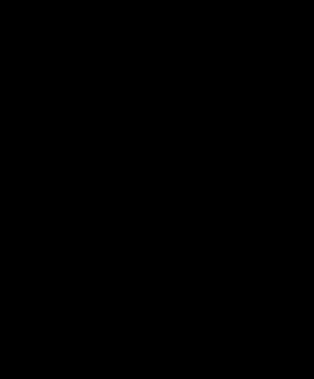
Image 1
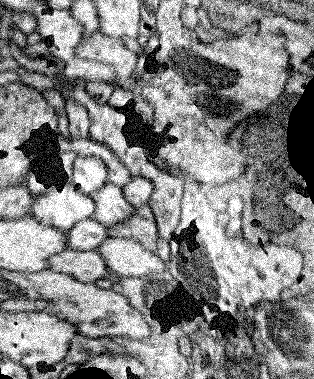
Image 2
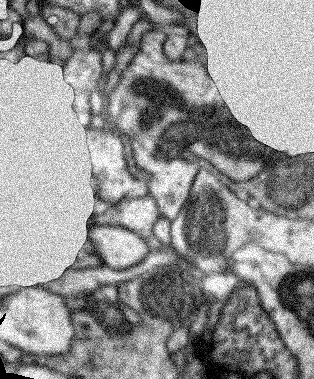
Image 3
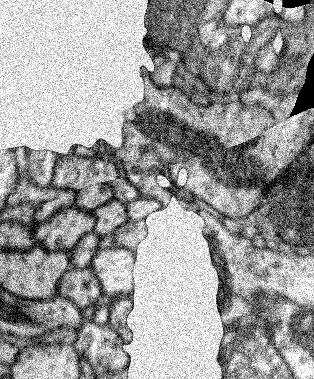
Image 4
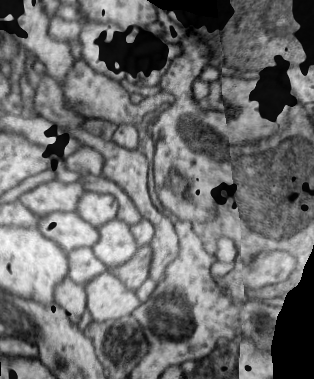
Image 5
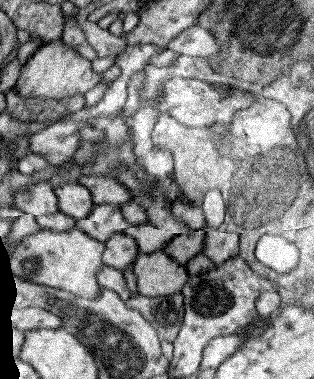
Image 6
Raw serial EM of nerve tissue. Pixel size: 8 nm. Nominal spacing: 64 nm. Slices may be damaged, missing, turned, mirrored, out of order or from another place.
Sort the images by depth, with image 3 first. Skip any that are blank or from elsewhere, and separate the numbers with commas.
3, 4, 2, 5, 6

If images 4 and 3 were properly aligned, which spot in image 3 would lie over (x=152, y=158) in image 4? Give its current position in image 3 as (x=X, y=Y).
(x=156, y=125)

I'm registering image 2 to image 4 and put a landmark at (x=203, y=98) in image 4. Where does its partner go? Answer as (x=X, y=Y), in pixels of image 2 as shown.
(x=220, y=33)

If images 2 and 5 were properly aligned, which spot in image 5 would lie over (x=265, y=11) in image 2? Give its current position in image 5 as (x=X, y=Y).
(x=291, y=55)

